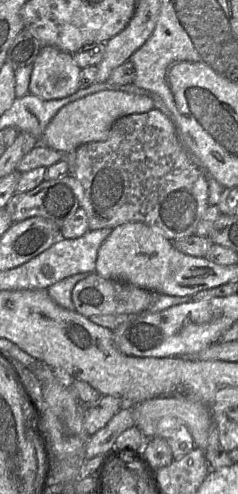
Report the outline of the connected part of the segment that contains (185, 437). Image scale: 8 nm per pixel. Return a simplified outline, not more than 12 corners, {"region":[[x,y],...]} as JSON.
{"region":[[164,417],[155,437],[164,439],[173,459],[195,448],[189,429],[180,420]]}

